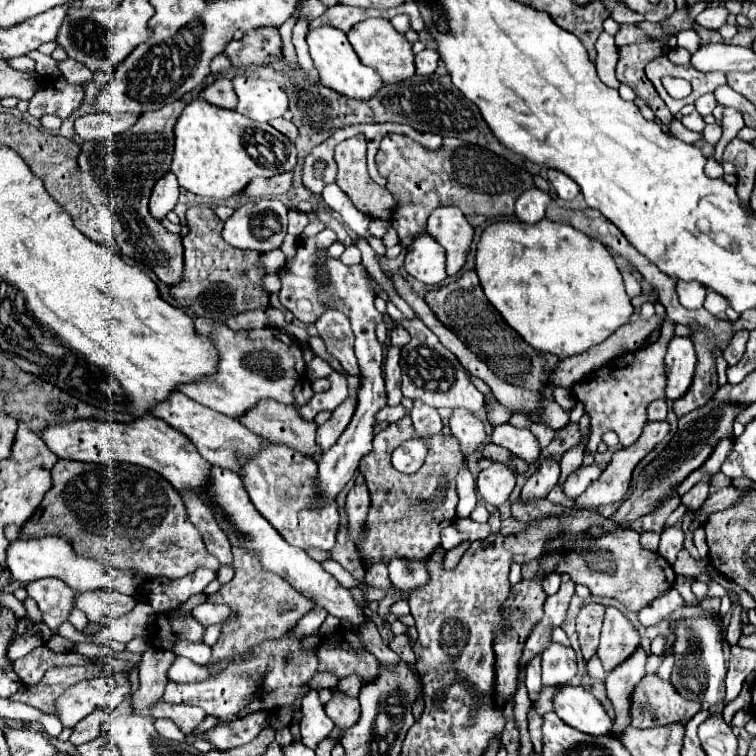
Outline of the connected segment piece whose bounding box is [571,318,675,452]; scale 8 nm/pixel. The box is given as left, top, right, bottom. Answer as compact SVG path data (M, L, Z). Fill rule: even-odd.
M665 320L663 330L657 342L623 356L617 356L615 360L609 360L595 372L591 372L587 378L583 378L579 384L571 388L571 396L583 404L585 414L591 422L591 438L587 450L597 450L597 444L601 442L601 436L611 430L619 436L619 444L623 448L637 442L637 438L643 432L643 426L647 420L647 406L657 400L665 398L665 386L667 386L667 374L665 374L665 352L667 344L675 336L675 322Z

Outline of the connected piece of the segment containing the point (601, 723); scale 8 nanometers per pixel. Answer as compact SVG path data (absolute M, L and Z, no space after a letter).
M571 686L553 688L555 690L555 712L557 716L571 728L591 736L607 736L611 734L613 720L607 716L601 702L585 688Z

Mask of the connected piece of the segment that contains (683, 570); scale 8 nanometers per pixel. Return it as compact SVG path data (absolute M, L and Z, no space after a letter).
M681 550L675 564L673 564L673 570L677 574L683 574L683 576L693 576L697 578L699 574L705 574L707 572L707 560L695 560L689 556L687 550Z

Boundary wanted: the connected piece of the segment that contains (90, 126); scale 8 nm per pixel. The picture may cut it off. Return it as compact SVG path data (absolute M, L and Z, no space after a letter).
M99 112L99 114L85 114L75 122L75 132L85 140L103 140L111 134L119 134L129 130L139 120L139 114L133 112Z

